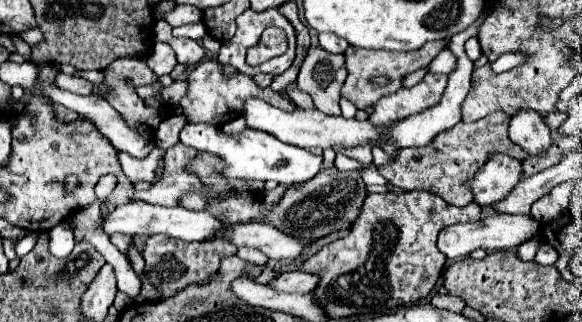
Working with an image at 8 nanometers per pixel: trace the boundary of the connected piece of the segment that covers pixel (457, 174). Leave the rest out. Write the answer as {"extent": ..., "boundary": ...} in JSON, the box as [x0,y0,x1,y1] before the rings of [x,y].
{"extent":[379,112,527,206],"boundary":[[[493,112],[477,122],[465,124],[459,122],[451,132],[443,132],[443,136],[437,136],[431,144],[423,148],[401,148],[395,152],[393,162],[379,166],[379,174],[389,180],[389,184],[401,188],[401,190],[427,190],[437,196],[441,196],[447,204],[453,206],[467,206],[473,196],[467,188],[467,180],[483,166],[483,160],[491,152],[503,152],[517,160],[527,160],[527,152],[513,144],[509,138],[509,116],[505,112]]]}

